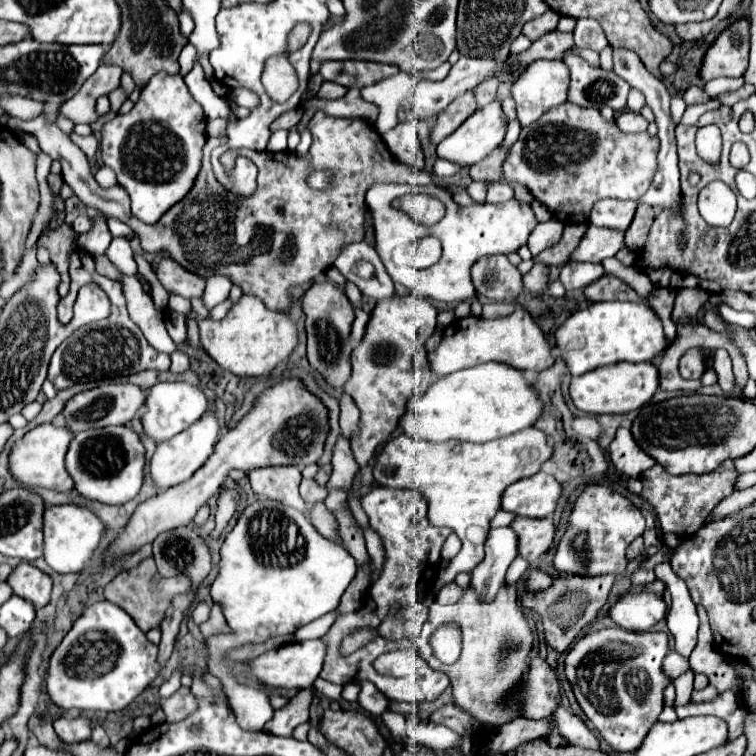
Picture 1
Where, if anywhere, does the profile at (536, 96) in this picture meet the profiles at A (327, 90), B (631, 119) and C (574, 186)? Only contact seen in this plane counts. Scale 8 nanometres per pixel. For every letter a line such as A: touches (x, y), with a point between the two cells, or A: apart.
A: apart
B: apart
C: touches (544, 113)

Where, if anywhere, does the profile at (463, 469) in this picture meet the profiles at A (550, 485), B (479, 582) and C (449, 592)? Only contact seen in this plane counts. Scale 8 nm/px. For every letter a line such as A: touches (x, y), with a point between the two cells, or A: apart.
A: touches (512, 483)
B: touches (480, 563)
C: touches (443, 586)

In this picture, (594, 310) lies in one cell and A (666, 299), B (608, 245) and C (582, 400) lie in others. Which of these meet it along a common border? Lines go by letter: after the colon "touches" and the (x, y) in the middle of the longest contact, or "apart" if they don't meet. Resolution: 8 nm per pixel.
A: touches (657, 314)
B: apart
C: touches (611, 364)

